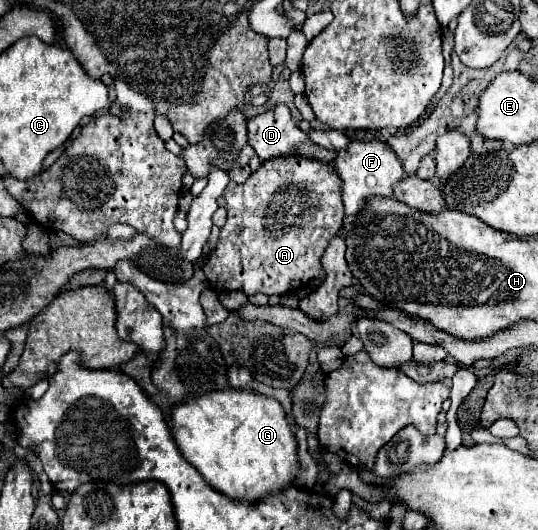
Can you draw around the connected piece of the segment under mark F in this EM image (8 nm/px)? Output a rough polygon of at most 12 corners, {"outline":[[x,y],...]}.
{"outline":[[378,139],[348,143],[334,159],[346,223],[366,197],[392,197],[404,169]]}

